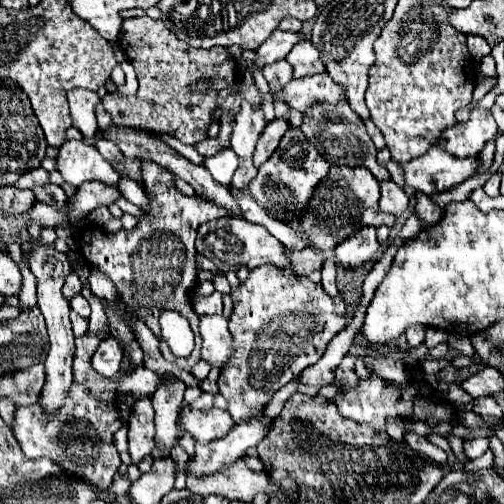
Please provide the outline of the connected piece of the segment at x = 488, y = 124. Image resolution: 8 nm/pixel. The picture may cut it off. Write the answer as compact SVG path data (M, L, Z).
M474 108L470 112L468 122L452 126L450 130L444 130L438 146L448 150L450 154L466 158L466 156L478 154L484 148L484 144L496 136L496 132L498 132L498 126L490 110Z

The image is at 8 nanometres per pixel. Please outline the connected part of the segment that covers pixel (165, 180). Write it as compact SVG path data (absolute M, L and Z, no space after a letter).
M146 160L142 164L142 188L150 198L150 210L146 212L144 218L138 220L138 228L130 232L120 230L116 234L104 234L102 230L88 230L82 242L82 256L88 260L88 264L102 270L116 284L122 302L138 312L140 320L154 332L156 338L160 338L158 316L162 310L176 310L188 318L192 330L196 332L194 352L188 358L178 358L170 352L168 344L162 338L160 338L160 350L166 360L178 364L182 370L190 370L200 360L202 350L198 316L194 314L190 304L192 290L198 284L198 270L200 270L194 258L196 234L202 224L218 218L232 218L234 214L200 196L184 196L176 188L174 178L172 174L168 174L168 170Z

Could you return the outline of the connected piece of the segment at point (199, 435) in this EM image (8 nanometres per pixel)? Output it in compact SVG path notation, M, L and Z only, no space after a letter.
M190 406L180 408L180 426L188 432L196 442L212 442L224 438L228 430L234 426L232 416L224 410L194 410Z

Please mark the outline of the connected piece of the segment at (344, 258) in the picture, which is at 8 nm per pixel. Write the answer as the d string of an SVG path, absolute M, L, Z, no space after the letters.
M364 226L360 232L346 238L342 244L336 246L336 258L344 268L358 268L362 266L376 250L380 248L376 240L376 228Z

